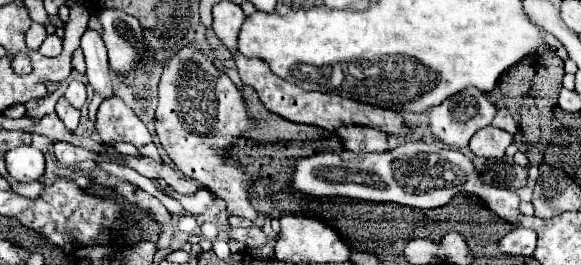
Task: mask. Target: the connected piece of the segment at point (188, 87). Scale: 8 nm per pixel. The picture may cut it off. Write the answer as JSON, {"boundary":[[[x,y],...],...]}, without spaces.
{"boundary":[[[181,47],[181,51],[175,51],[167,59],[159,83],[155,127],[165,153],[185,177],[217,193],[233,215],[251,221],[257,219],[259,213],[249,199],[253,179],[225,155],[233,141],[253,127],[253,119],[249,119],[249,111],[245,111],[245,99],[241,99],[237,85],[215,67],[213,59],[197,51],[197,47]]]}

